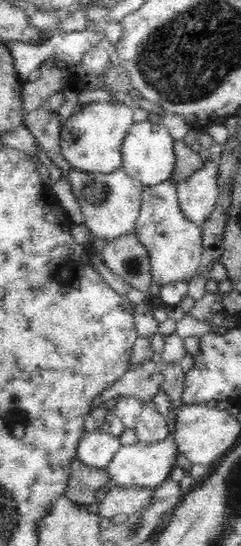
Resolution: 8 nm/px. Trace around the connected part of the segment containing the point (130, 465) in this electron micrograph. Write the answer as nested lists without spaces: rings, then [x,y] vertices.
[[[170,434],[167,438],[157,442],[139,441],[132,445],[123,445],[107,471],[119,485],[135,484],[156,488],[170,478],[173,467],[177,466],[179,455],[181,455],[179,445],[174,435]]]

